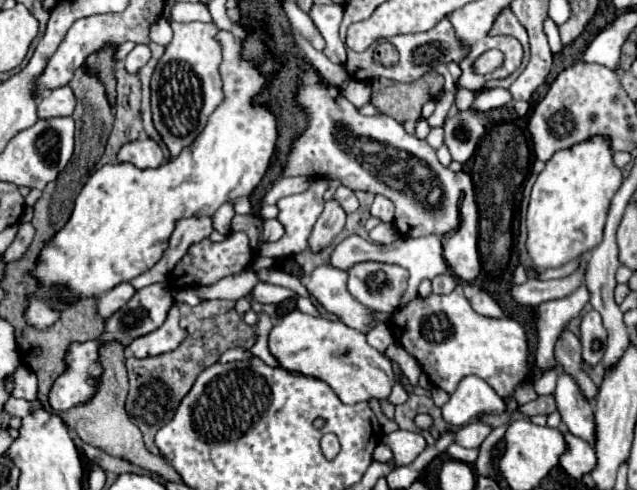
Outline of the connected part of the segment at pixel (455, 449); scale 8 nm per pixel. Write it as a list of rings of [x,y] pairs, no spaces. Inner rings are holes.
[[[451,443],[449,449],[447,449],[449,457],[457,459],[457,461],[463,461],[463,463],[469,463],[469,465],[475,465],[477,463],[477,457],[479,457],[479,447],[477,449],[465,449],[457,443]]]

